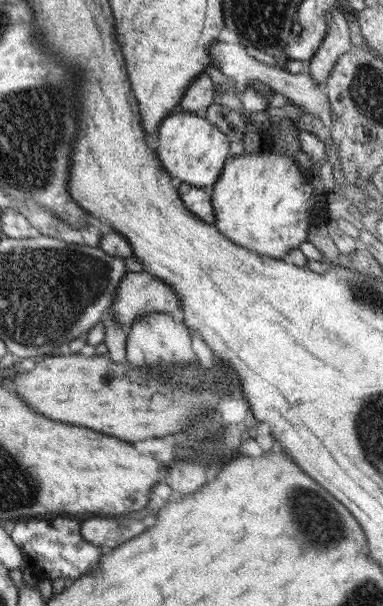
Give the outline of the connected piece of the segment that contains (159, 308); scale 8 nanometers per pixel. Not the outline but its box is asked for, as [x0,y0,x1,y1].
[111,272,179,328]

